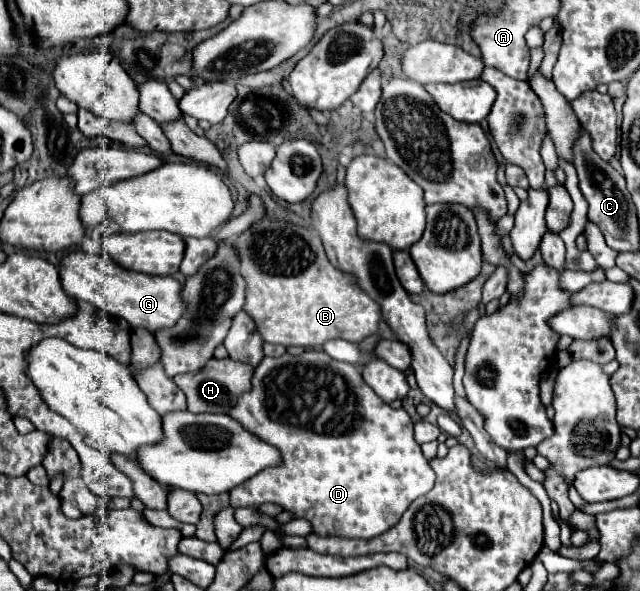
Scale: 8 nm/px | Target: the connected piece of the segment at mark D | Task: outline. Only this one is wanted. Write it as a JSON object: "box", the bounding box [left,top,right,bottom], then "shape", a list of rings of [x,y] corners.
{"box":[227,350,435,538],"shape":[[[313,350],[303,352],[301,356],[283,354],[279,358],[263,358],[261,364],[253,370],[251,384],[253,384],[251,390],[243,392],[237,398],[235,406],[227,412],[227,416],[231,416],[233,420],[237,420],[247,432],[251,432],[253,436],[257,436],[259,440],[275,446],[279,450],[279,454],[281,454],[281,464],[265,468],[259,474],[255,474],[253,478],[249,478],[247,482],[243,482],[243,484],[235,486],[233,490],[229,490],[229,498],[231,498],[231,506],[233,508],[239,508],[239,506],[261,506],[265,502],[275,502],[275,504],[281,504],[285,510],[293,512],[297,518],[307,518],[313,524],[313,532],[315,534],[339,534],[339,536],[345,536],[345,538],[373,538],[377,534],[383,534],[391,526],[395,526],[399,522],[399,518],[403,516],[403,512],[411,506],[411,502],[431,490],[431,486],[435,482],[435,472],[431,470],[427,458],[421,454],[421,448],[419,448],[419,444],[413,438],[413,422],[411,422],[409,414],[403,408],[393,410],[389,404],[385,404],[363,382],[359,368],[355,368],[353,364],[327,358],[327,354],[313,352]]]}

